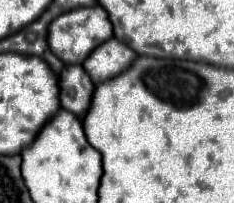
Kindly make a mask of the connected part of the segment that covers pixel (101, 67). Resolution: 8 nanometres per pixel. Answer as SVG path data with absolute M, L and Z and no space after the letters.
M109 39L103 45L99 45L83 63L83 69L89 73L91 81L95 85L113 79L115 75L121 75L125 69L131 67L131 63L139 55L131 51L125 43L117 39Z

